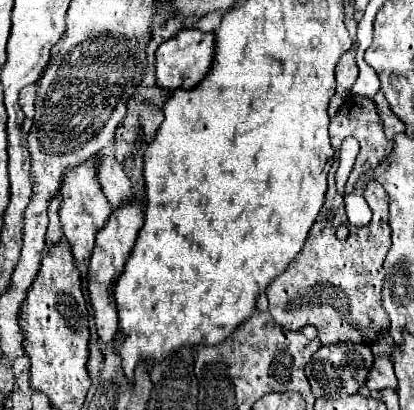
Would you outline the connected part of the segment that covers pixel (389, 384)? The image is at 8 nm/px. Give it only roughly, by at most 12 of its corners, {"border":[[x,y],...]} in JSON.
{"border":[[378,357],[366,379],[370,391],[398,389],[388,357]]}

